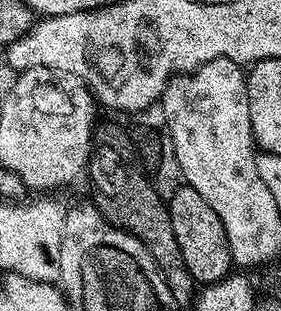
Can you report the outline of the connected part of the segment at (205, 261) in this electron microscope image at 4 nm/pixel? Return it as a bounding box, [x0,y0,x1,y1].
[166,184,234,284]

